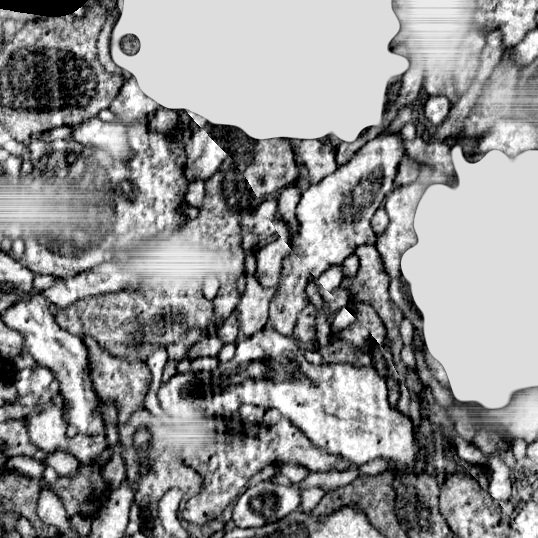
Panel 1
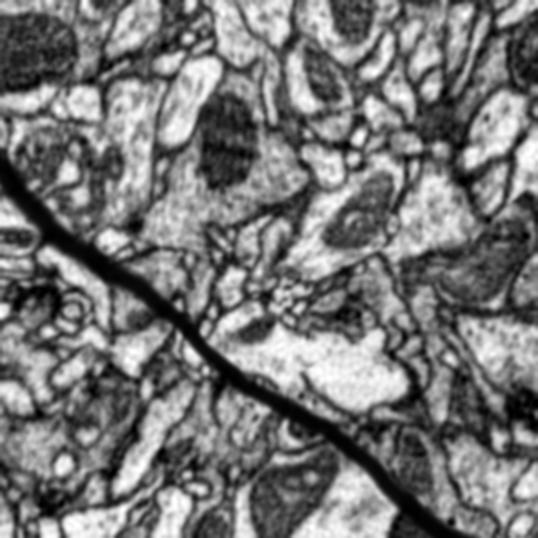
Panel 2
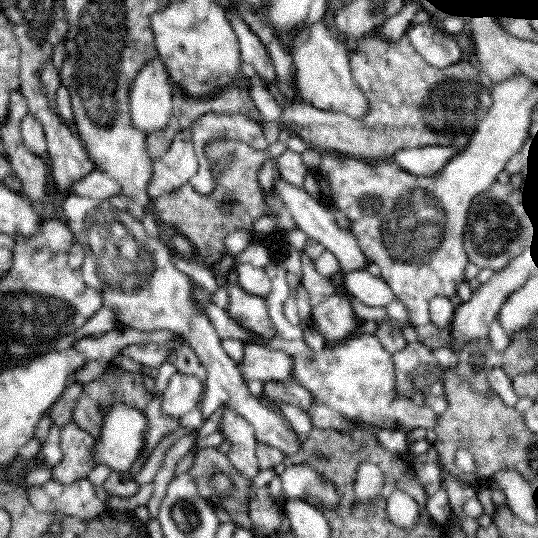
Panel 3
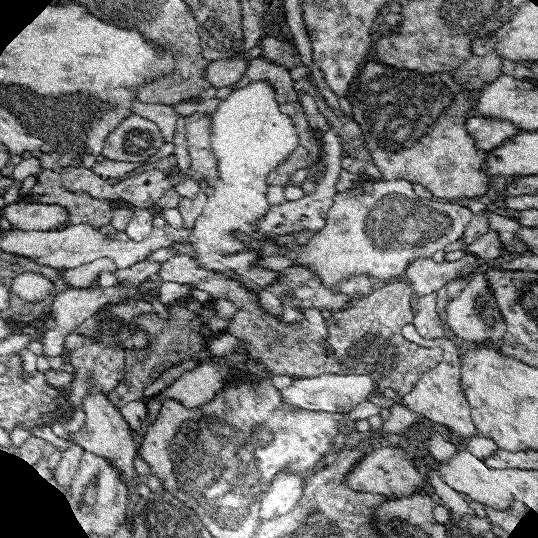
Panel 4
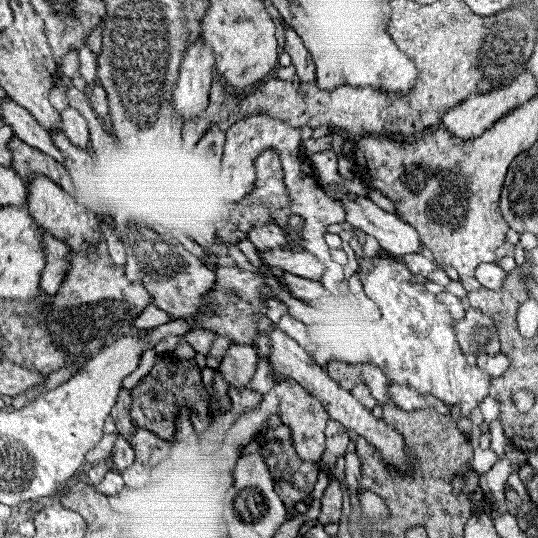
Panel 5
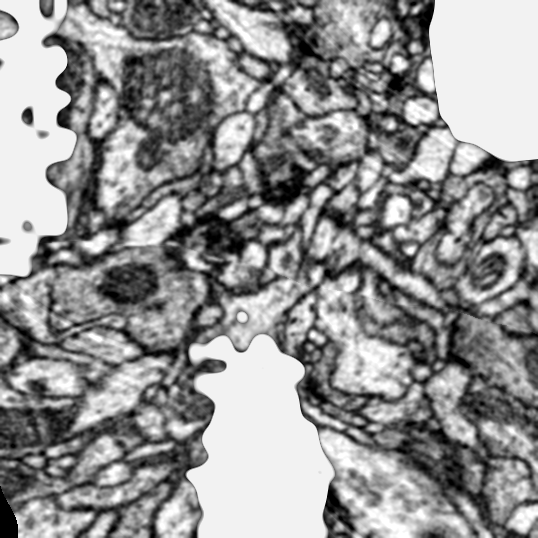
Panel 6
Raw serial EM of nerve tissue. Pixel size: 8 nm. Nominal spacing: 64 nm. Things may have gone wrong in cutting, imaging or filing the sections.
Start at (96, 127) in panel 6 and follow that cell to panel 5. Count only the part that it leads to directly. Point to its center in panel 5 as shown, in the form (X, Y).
(475, 115)

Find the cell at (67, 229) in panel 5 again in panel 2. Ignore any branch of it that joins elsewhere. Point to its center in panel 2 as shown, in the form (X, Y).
(499, 124)

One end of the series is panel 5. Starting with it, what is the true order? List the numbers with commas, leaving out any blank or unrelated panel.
5, 3, 6, 4, 2, 1

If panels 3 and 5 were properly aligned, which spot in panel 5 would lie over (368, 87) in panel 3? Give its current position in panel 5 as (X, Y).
(408, 49)

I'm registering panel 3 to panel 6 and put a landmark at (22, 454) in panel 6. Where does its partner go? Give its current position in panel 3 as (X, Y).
(63, 61)

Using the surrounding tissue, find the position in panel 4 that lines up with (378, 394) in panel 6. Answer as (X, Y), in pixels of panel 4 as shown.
(264, 102)

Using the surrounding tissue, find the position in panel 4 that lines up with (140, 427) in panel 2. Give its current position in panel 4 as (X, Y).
(34, 259)

